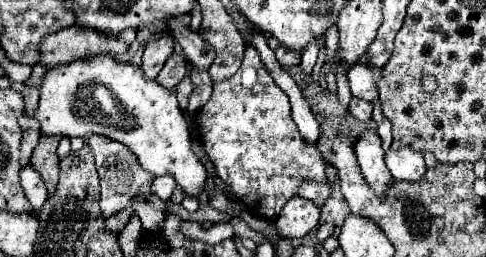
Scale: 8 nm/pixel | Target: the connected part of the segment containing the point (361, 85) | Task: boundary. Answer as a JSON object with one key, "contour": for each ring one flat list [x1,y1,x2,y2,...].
{"contour":[[366,63,354,65,348,73,352,95,366,99,370,103,378,103,380,101,380,95,378,95,380,75,382,75,382,69,372,69]]}

